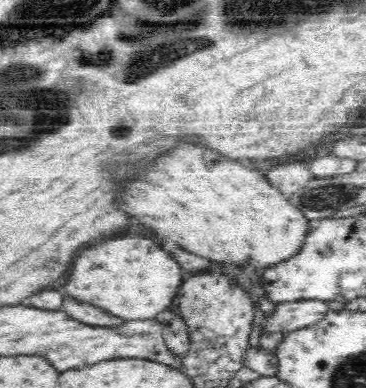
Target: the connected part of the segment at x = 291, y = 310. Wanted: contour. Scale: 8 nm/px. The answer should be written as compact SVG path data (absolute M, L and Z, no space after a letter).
M303 298L292 302L281 302L277 305L276 314L262 325L271 331L293 332L320 322L321 319L325 319L329 311L327 302L320 299Z

